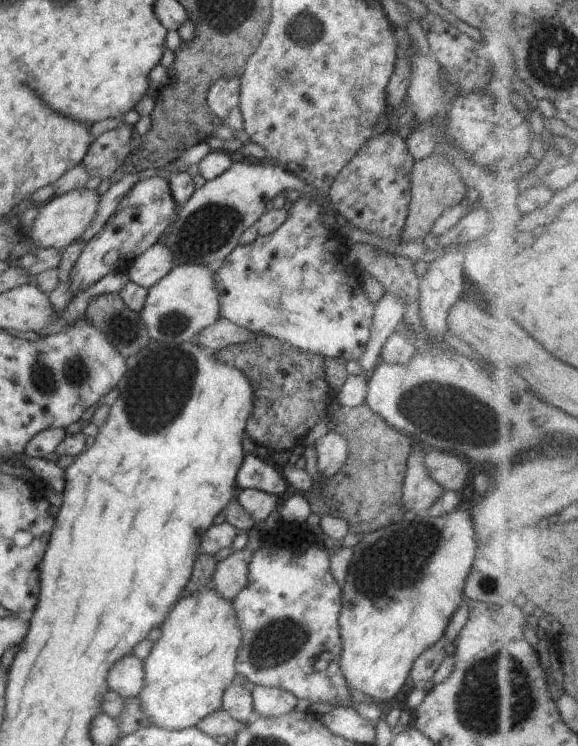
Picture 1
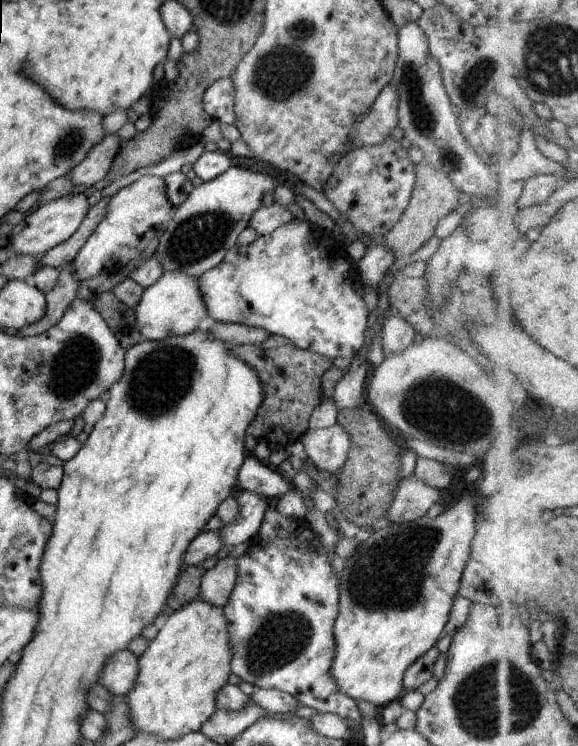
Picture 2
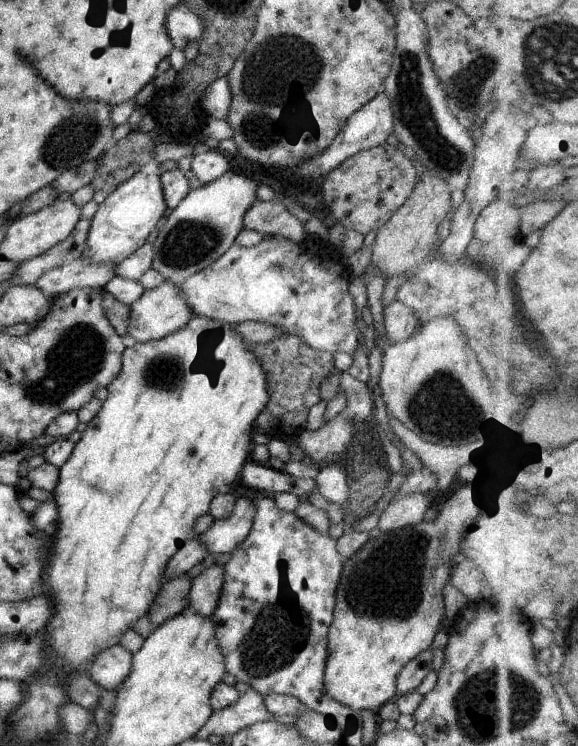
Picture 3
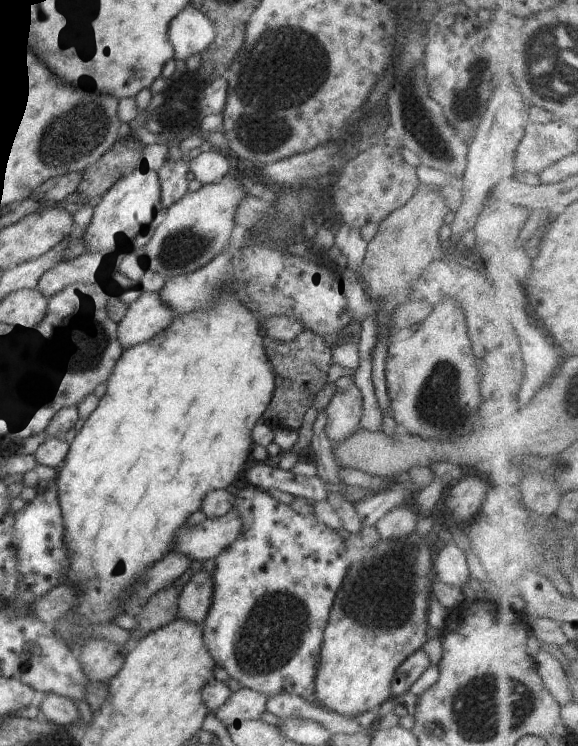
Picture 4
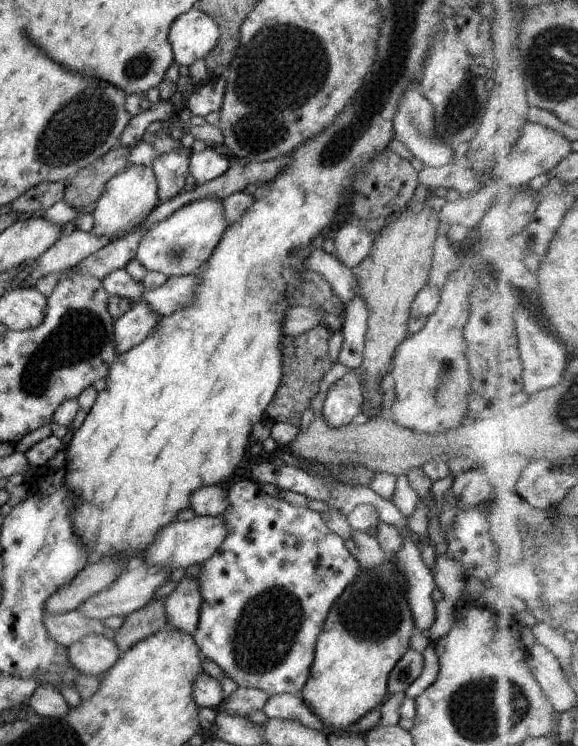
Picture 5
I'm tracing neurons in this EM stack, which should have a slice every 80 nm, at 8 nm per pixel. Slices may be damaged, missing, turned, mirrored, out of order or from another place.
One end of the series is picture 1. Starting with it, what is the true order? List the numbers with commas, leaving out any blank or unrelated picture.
1, 2, 3, 4, 5

